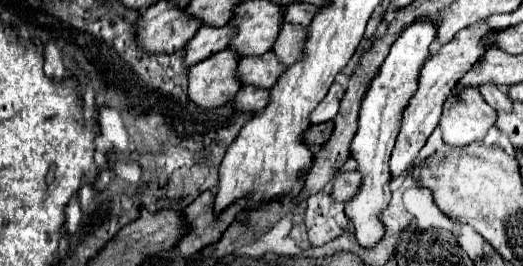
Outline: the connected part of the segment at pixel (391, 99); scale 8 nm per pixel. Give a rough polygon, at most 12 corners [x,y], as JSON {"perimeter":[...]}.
{"perimeter":[[416,19],[362,101],[344,213],[364,249],[384,237],[390,161],[438,21]]}

